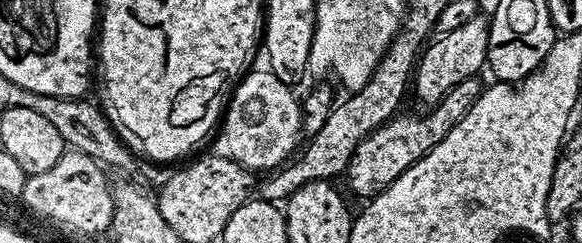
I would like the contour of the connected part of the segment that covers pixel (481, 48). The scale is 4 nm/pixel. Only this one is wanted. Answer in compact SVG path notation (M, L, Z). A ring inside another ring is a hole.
M478 16L467 20L455 32L434 37L421 50L416 61L415 73L412 75L411 86L417 89L417 98L432 108L455 88L455 84L463 84L463 80L480 75L487 66L487 44L489 43L489 18Z

